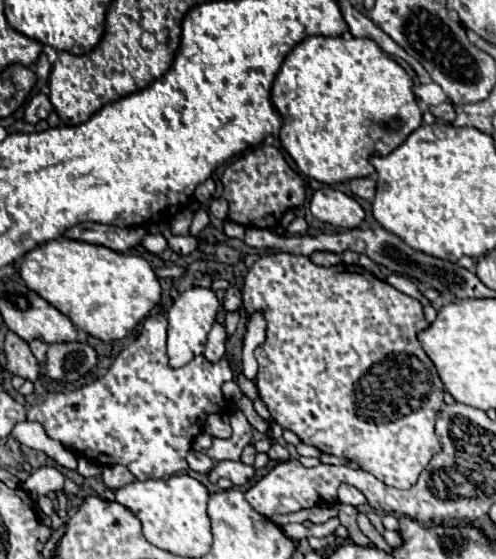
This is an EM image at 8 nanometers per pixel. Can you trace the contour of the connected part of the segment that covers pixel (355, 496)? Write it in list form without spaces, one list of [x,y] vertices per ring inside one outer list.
[[[341,484],[339,486],[339,502],[341,504],[351,504],[351,506],[367,504],[365,496],[355,486],[349,486],[349,484]]]

